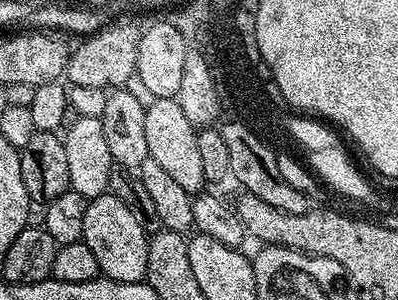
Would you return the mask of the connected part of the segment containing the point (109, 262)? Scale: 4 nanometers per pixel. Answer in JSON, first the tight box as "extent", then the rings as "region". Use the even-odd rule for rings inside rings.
{"extent":[82,192,149,282],"region":[[[110,192],[91,198],[84,215],[82,238],[97,259],[99,272],[107,279],[118,282],[142,281],[147,271],[149,236],[145,226],[120,199]]]}

